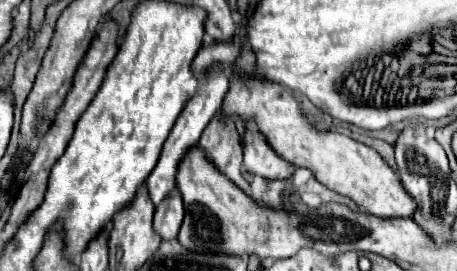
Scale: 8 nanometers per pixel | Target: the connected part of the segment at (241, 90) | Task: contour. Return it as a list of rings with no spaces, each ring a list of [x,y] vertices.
[[[242,44],[234,72],[230,74],[230,90],[224,98],[222,114],[240,116],[244,122],[254,118],[258,130],[266,136],[276,154],[294,166],[312,170],[318,182],[354,200],[364,212],[378,218],[412,218],[416,210],[414,198],[406,192],[398,174],[378,156],[374,148],[368,148],[366,144],[360,144],[344,134],[314,130],[312,124],[302,116],[300,106],[292,98],[290,90],[264,78],[256,78],[254,68],[256,56],[248,44]]]

